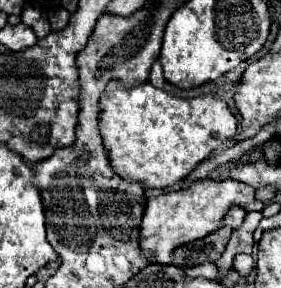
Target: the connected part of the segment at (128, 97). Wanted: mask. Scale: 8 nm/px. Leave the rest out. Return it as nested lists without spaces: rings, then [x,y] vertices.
[[[112,80],[108,82],[106,94],[102,98],[100,132],[104,138],[106,154],[110,158],[110,166],[126,182],[140,182],[144,188],[168,188],[182,182],[222,142],[232,140],[236,134],[236,128],[238,128],[238,122],[228,110],[226,102],[214,94],[182,100],[166,94],[160,88],[154,88],[150,82],[144,82],[128,90],[120,82]]]

